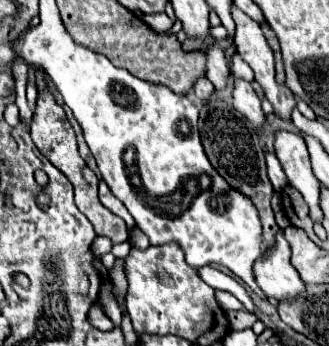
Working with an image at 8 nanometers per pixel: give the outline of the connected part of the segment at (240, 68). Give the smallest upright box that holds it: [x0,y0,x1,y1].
[230,53,254,81]

